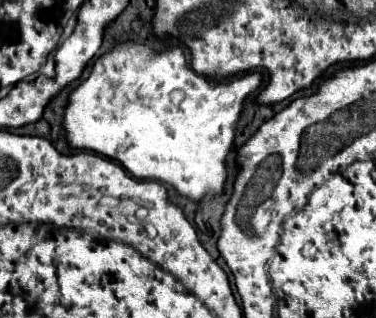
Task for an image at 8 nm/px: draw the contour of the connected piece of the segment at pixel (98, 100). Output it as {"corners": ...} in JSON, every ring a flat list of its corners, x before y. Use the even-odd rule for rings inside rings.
{"corners":[[136,39,114,43,112,51,96,59,88,79,72,89,68,97,62,121,66,141,72,149,86,149,116,159,136,179,168,183,178,195,200,203,204,197,224,193,228,179,226,157,234,147,236,125,242,117,242,103,260,87,260,83,260,73,232,77,228,79,228,85,214,83,190,69,182,45,170,45,166,51,158,53,154,47],[172,93,180,93,180,99,172,101]]}

